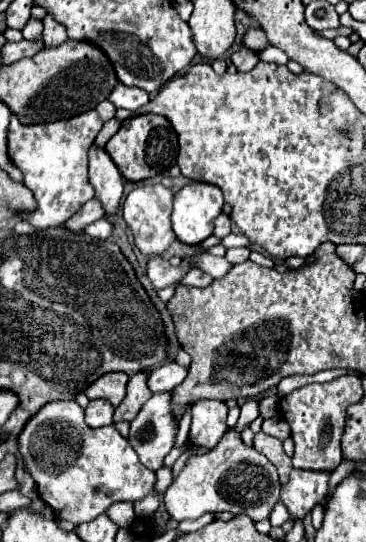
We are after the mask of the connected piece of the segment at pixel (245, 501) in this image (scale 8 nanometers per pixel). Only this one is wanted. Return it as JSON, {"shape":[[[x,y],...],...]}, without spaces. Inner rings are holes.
{"shape":[[[236,428],[226,430],[224,436],[220,438],[220,442],[212,450],[208,450],[206,454],[192,456],[186,462],[186,466],[182,468],[182,472],[178,474],[178,478],[164,492],[166,510],[178,522],[188,520],[188,518],[200,518],[206,512],[224,512],[224,510],[230,510],[232,514],[246,514],[254,522],[258,522],[258,520],[264,520],[272,514],[278,500],[280,500],[280,480],[278,480],[276,466],[272,466],[272,462],[268,462],[268,458],[264,458],[260,452],[246,446],[240,440]]]}

